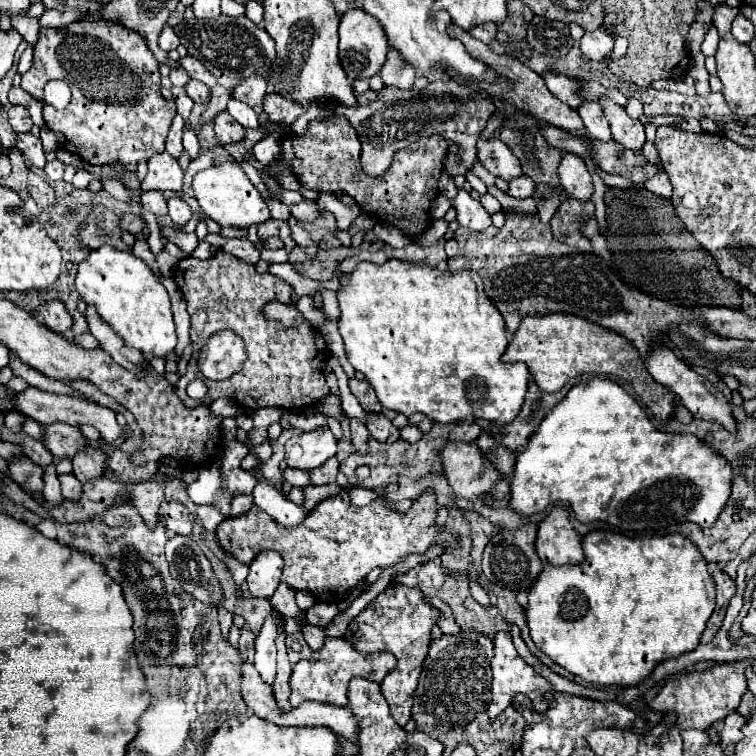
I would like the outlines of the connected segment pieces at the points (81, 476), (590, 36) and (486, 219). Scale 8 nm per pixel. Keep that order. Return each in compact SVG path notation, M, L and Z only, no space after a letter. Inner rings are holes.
M94 447L82 449L82 453L76 453L72 457L72 473L80 483L102 477L102 473L104 473L104 453L100 449L94 449Z
M602 29L598 31L586 31L582 41L580 41L582 53L592 59L592 61L608 61L612 47L614 47L614 39L608 37L608 33L604 33Z
M464 187L458 189L458 195L454 199L454 209L458 211L460 227L468 227L470 231L484 231L492 225L492 219L486 213L486 209L482 209L482 203L472 199Z

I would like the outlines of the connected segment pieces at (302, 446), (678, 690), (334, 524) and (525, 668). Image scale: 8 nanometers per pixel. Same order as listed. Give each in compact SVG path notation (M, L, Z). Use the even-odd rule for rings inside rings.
M328 427L290 437L286 441L286 465L302 471L320 467L326 459L334 457L338 449L336 439Z
M750 659L738 663L718 663L702 673L686 673L676 681L670 681L662 687L658 697L650 703L654 711L672 711L676 713L676 727L680 729L708 729L712 723L724 721L728 713L734 713L740 705L740 699L746 691L744 671L750 665Z
M424 493L400 517L386 517L386 505L380 501L356 507L352 503L348 505L342 497L330 497L318 503L298 527L282 527L266 511L252 507L240 517L224 519L216 527L216 537L224 551L246 565L260 549L278 551L284 559L284 583L292 589L312 593L318 601L340 603L342 593L350 593L376 567L386 569L410 553L426 553L434 541L438 541L446 551L454 549L454 537L446 531L440 533L434 525L436 511L434 493Z
M504 631L498 633L498 635L494 637L494 657L492 657L492 703L490 703L490 707L488 707L488 715L490 715L492 719L496 719L496 717L512 703L512 699L514 699L516 693L526 695L526 697L532 701L532 709L538 713L536 705L544 703L546 697L550 695L550 691L552 691L552 685L550 685L542 675L538 675L530 665L526 665L526 663L522 661L522 657L516 653L516 649L514 649L514 645L512 645L510 633L504 633Z

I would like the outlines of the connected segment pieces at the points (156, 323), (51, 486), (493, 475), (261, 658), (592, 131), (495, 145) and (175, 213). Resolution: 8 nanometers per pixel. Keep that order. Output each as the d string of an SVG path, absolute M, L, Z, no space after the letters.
M102 245L80 263L76 289L88 305L96 305L100 317L126 341L148 357L164 357L176 347L174 319L170 297L152 269L132 253L118 251L112 245Z
M50 463L48 467L44 467L44 489L42 489L44 497L48 499L50 505L60 505L62 503L62 493L60 493L60 481L58 481L58 473L56 473L56 463Z
M446 443L440 455L444 477L456 497L474 499L492 489L500 481L500 473L492 467L474 443Z
M270 615L256 639L256 659L254 659L254 667L260 671L262 681L268 681L268 685L272 685L276 677L276 645L274 645L276 635L278 635L276 619Z
M588 101L584 103L580 109L578 109L584 125L586 125L586 131L592 139L598 139L598 141L610 141L612 139L612 133L610 133L610 125L602 113L602 107L600 103L596 101Z
M498 139L478 141L478 161L492 173L502 177L504 181L510 181L514 177L522 175L522 165L518 157Z
M168 199L168 215L174 221L174 225L184 229L184 225L192 217L192 211L190 211L190 207L182 199Z

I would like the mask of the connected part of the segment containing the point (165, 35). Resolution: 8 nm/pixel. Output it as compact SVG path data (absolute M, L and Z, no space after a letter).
M166 25L166 29L162 31L162 35L160 35L160 47L164 49L164 51L172 51L172 49L176 49L178 45L180 45L180 41L178 41L178 37L176 37L176 33L174 33L174 29L172 27L168 27Z

